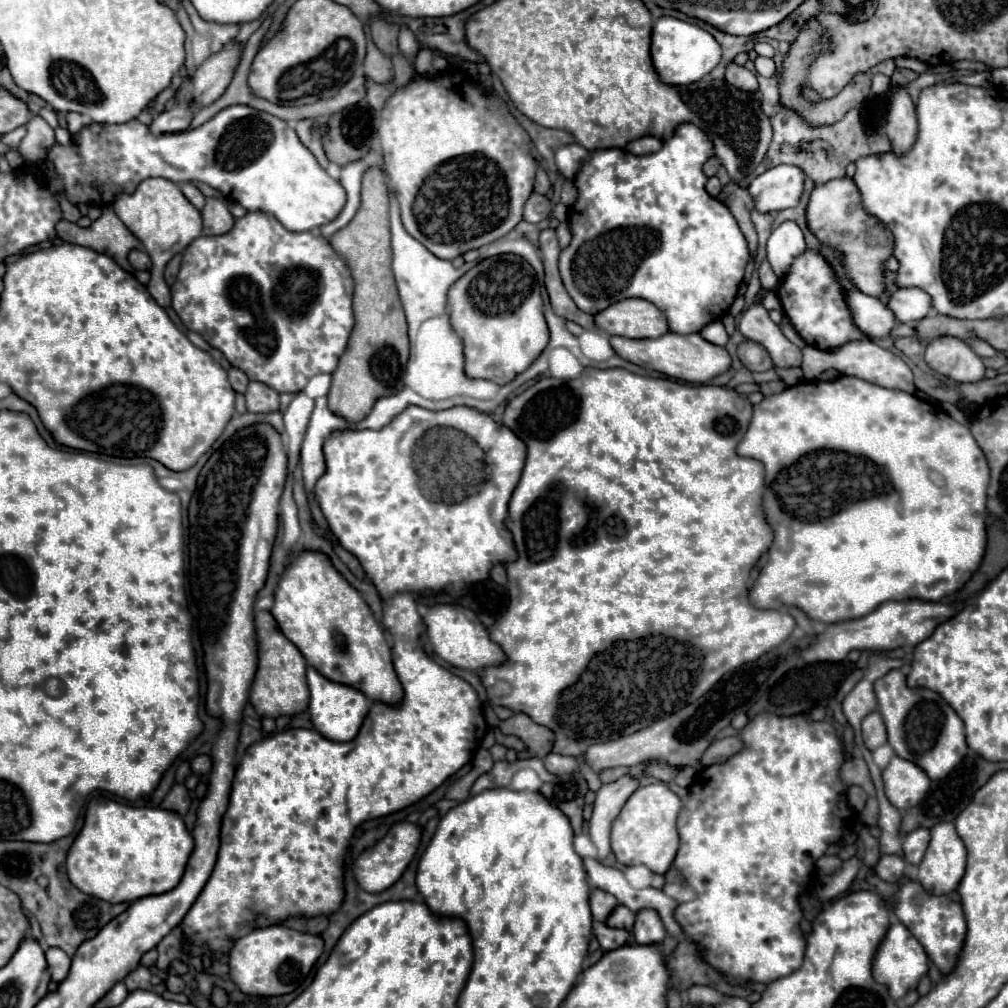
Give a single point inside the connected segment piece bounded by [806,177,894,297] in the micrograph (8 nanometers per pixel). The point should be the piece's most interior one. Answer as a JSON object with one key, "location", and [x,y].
{"location":[835,214]}

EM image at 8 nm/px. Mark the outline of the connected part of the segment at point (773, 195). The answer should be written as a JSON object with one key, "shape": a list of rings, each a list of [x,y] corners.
{"shape":[[[776,165],[758,175],[750,185],[750,195],[756,199],[756,211],[774,213],[800,203],[806,173],[796,165]]]}

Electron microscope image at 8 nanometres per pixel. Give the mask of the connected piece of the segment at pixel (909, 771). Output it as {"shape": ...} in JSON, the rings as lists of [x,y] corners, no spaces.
{"shape":[[[892,757],[890,765],[884,769],[884,789],[886,797],[896,809],[906,809],[918,805],[930,787],[930,777],[912,761],[902,757]]]}

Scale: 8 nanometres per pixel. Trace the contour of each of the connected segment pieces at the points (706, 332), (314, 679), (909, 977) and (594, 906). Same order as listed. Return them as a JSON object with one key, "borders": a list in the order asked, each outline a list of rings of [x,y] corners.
{"borders":[[[[712,321],[710,325],[706,325],[706,329],[702,329],[700,335],[714,345],[726,345],[728,341],[728,333],[720,321]]],[[[308,667],[308,687],[310,687],[310,707],[314,727],[332,741],[352,741],[368,713],[368,697],[344,683],[334,683],[320,675],[314,667]]],[[[898,923],[888,929],[884,941],[880,943],[872,971],[874,971],[874,979],[882,985],[888,985],[890,995],[896,1001],[900,1001],[908,991],[918,987],[918,981],[928,973],[928,963],[930,961],[928,961],[926,951],[922,949],[922,945],[916,941],[916,937],[902,923]]],[[[594,889],[590,895],[590,909],[592,909],[592,917],[594,921],[606,923],[606,919],[610,917],[610,913],[614,911],[614,907],[618,905],[618,899],[606,891],[598,891]]]]}

